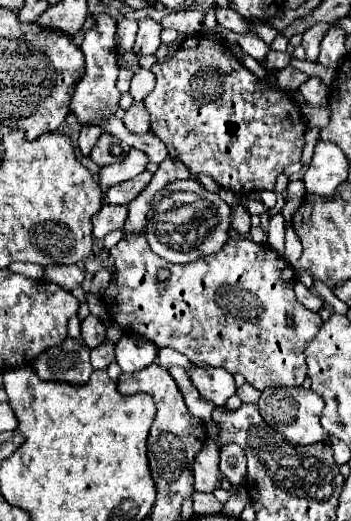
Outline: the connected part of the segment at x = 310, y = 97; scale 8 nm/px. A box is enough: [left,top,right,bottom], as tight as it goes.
[299,77,329,107]

